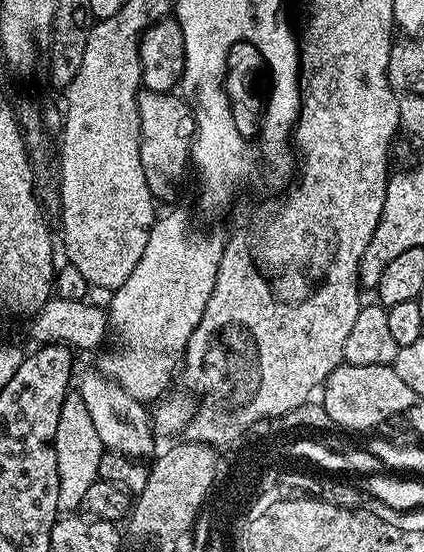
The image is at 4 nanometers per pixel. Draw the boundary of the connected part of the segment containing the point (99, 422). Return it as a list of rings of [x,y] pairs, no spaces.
[[[85,373],[76,382],[75,389],[79,392],[79,400],[91,415],[91,423],[95,431],[99,431],[102,446],[110,453],[122,453],[128,457],[145,459],[153,449],[155,434],[151,424],[151,413],[142,402],[136,401],[127,391],[123,391],[116,381],[108,376],[97,373]]]

